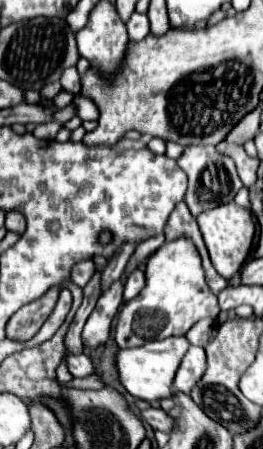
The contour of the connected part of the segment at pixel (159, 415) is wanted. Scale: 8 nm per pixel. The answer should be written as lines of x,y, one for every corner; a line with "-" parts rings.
147,409
147,411
141,411
141,417
143,417
145,423
149,423
157,431
171,433
171,429
175,429
175,417
167,415
163,409

